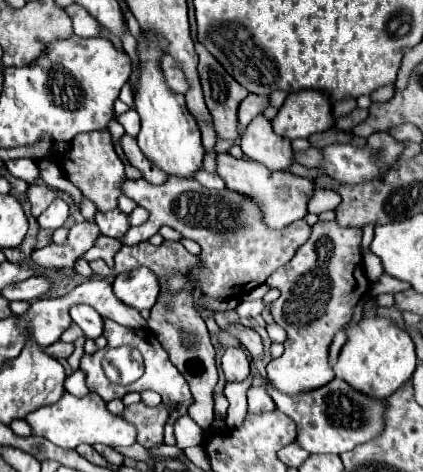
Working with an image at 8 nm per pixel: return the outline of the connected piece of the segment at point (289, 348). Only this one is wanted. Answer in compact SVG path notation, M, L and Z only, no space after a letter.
M319 220L313 224L307 242L297 248L285 268L279 268L269 276L267 286L281 292L271 304L271 316L285 328L287 340L283 342L283 356L267 364L267 378L273 380L281 392L297 394L321 388L335 378L335 372L327 362L329 344L335 332L351 322L355 304L371 288L361 262L361 236L361 228L341 228L337 222Z

